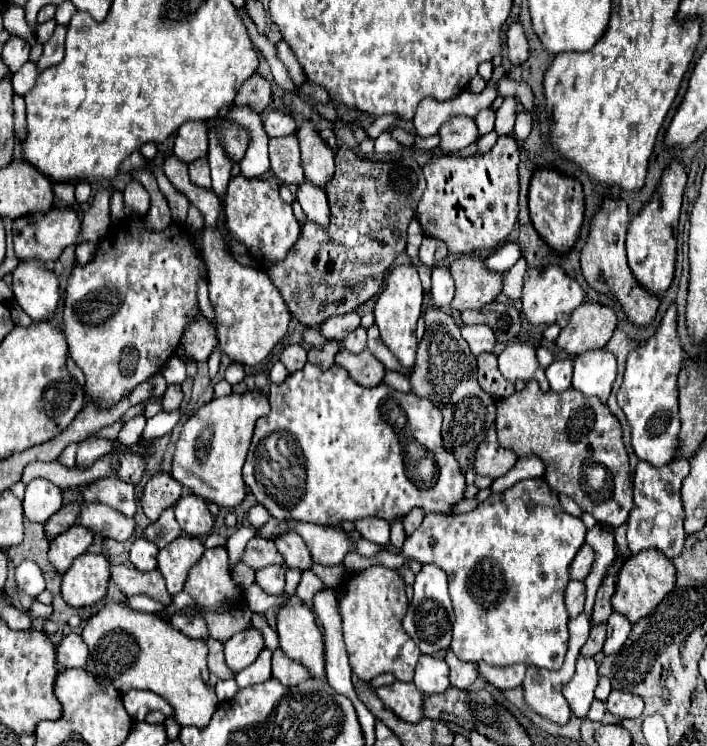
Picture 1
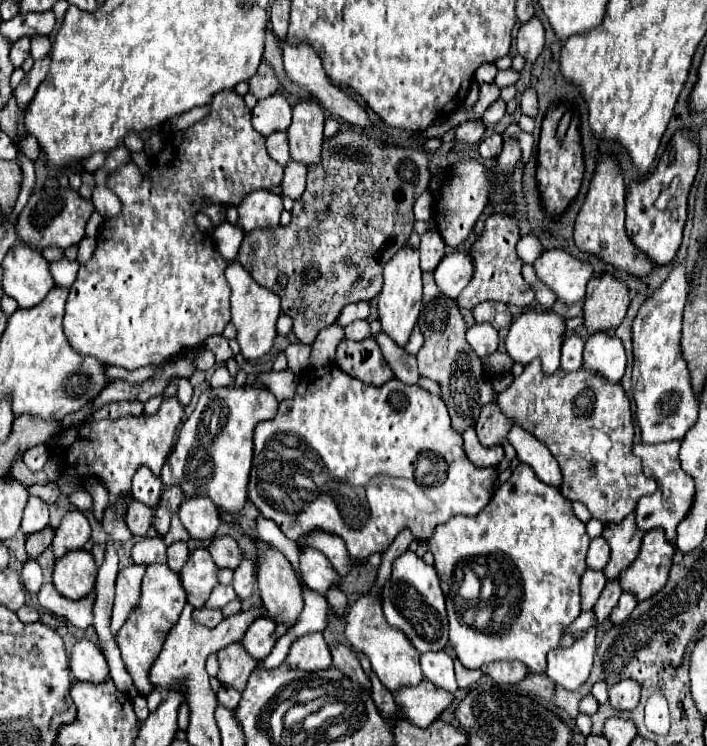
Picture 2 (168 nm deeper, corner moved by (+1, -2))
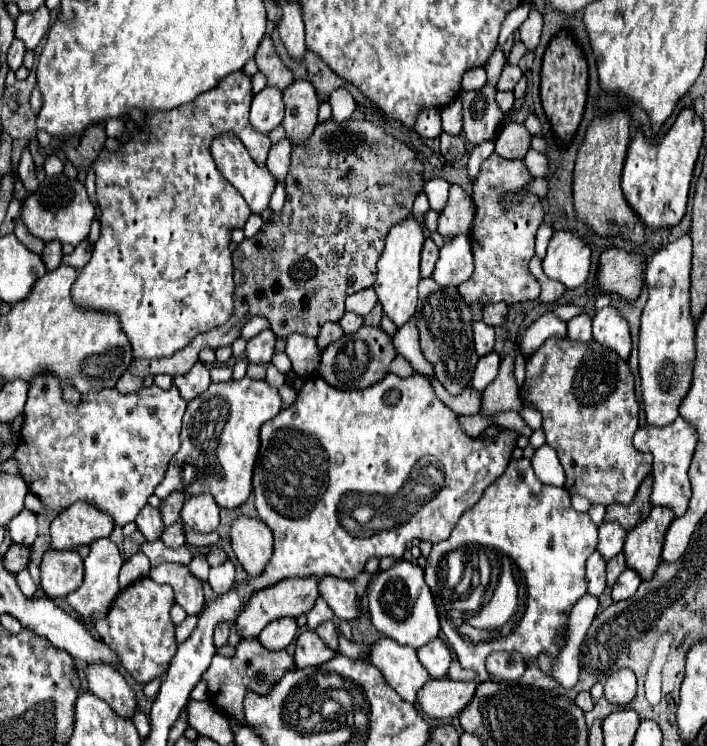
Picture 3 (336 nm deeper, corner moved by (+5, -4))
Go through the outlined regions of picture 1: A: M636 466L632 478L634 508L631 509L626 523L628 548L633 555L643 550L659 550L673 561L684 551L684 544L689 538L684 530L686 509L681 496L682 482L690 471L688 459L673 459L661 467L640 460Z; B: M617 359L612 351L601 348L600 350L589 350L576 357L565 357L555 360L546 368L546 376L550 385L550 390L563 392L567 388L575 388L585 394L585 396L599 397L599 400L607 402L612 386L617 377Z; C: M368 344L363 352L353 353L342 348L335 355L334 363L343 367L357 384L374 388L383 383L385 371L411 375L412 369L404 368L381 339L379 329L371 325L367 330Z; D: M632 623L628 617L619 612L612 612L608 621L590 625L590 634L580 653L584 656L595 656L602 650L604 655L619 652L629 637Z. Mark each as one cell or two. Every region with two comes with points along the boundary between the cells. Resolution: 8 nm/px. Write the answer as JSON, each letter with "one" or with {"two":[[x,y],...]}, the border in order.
{"A":"one","B":{"two":[[574,357],[571,374],[572,386]]},"C":{"two":[[367,349],[385,366],[385,370]]},"D":{"two":[[608,621],[606,635],[602,649]]}}

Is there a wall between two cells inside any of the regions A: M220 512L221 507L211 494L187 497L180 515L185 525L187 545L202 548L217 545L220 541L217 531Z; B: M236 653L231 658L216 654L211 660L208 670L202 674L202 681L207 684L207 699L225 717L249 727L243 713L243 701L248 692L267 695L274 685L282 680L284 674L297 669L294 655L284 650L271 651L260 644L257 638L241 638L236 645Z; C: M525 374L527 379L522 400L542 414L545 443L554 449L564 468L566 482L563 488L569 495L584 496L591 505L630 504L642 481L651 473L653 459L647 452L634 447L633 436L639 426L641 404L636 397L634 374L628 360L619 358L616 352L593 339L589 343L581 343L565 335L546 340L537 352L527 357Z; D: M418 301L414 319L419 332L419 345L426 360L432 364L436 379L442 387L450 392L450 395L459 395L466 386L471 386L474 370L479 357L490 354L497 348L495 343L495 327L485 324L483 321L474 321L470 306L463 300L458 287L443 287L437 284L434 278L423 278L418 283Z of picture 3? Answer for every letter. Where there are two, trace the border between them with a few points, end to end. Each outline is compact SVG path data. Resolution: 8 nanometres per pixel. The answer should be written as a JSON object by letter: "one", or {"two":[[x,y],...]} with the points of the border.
{"A":{"two":[[185,527],[187,526],[198,532],[216,531]]},"B":"one","C":"one","D":{"two":[[473,322],[472,339],[475,352],[479,356]]}}

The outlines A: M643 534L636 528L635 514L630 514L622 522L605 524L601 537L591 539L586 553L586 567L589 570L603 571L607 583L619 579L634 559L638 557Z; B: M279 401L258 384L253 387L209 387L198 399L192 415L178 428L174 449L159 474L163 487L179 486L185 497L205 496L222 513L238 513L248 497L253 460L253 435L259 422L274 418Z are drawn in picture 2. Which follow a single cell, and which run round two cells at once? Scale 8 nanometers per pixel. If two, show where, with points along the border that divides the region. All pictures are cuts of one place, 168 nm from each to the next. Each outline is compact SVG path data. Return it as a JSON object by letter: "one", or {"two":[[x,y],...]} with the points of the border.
{"A":{"two":[[601,536],[609,548],[609,558],[603,570]]},"B":"one"}

